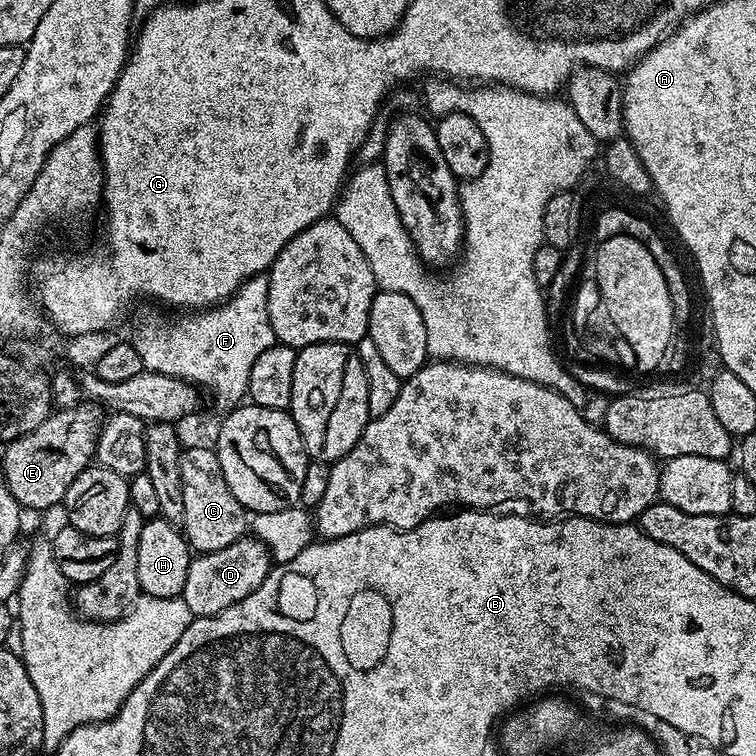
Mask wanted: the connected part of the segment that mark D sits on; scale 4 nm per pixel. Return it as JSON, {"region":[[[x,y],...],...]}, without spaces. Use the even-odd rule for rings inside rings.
{"region":[[[255,538],[239,540],[226,546],[226,550],[205,552],[190,562],[182,598],[186,606],[190,606],[193,617],[216,616],[258,590],[273,567],[273,556],[262,541]]]}

